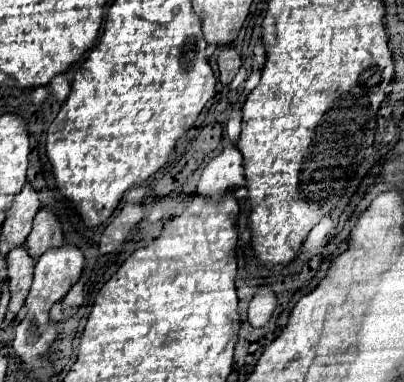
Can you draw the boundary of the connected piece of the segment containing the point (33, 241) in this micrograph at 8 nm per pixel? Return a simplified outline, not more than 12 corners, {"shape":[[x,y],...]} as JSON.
{"shape":[[39,209],[25,241],[37,259],[49,247],[63,243],[57,215]]}

